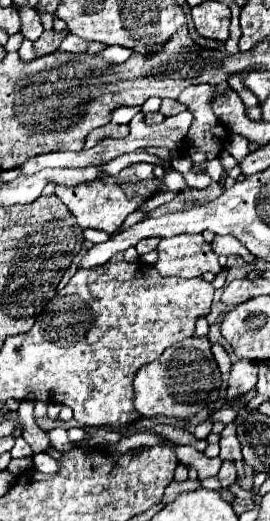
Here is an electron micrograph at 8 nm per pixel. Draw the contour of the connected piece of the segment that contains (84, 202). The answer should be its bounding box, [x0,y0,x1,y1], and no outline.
[56,163,154,235]

